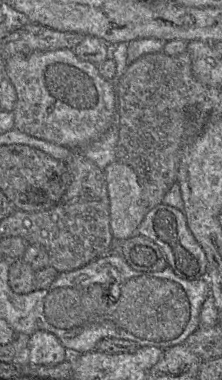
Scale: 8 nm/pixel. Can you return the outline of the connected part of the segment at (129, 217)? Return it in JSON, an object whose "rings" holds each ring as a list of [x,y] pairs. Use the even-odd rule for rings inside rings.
{"rings":[[[114,161],[104,170],[110,212],[110,229],[114,241],[123,241],[137,231],[149,210],[142,201],[142,189],[134,170]]]}

